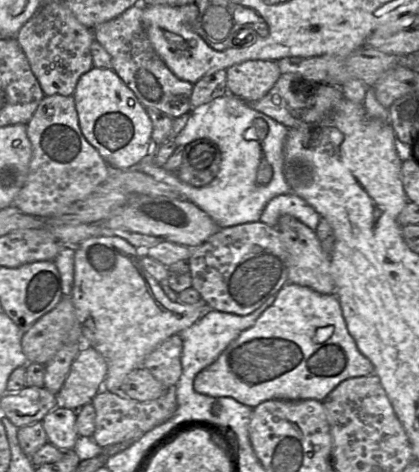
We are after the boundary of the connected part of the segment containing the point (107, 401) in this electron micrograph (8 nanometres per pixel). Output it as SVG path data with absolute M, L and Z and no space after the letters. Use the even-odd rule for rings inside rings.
M176 385L169 387L161 397L145 402L119 396L101 388L91 403L96 411L92 437L99 446L107 447L127 440L138 440L148 431L169 420L177 409Z

